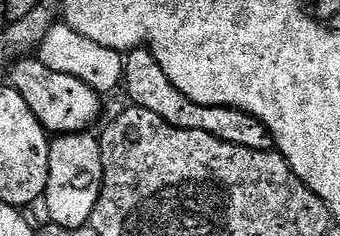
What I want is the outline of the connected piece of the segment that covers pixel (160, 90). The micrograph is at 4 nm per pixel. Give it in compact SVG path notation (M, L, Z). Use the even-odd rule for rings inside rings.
M145 48L129 51L124 58L124 91L130 97L129 101L140 108L148 108L148 112L156 112L160 120L172 124L176 128L208 132L208 136L216 136L228 144L240 144L240 148L253 150L271 149L272 139L266 126L260 120L251 118L242 110L233 110L227 106L201 106L188 96L184 96L164 76L160 64Z

